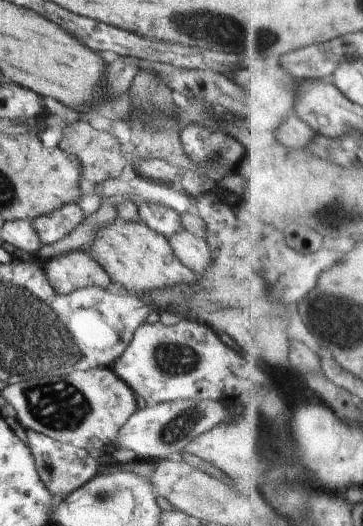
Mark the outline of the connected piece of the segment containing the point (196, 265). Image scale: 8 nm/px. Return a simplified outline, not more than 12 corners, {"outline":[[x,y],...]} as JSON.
{"outline":[[184,228],[166,242],[176,260],[195,275],[212,262],[201,236]]}

